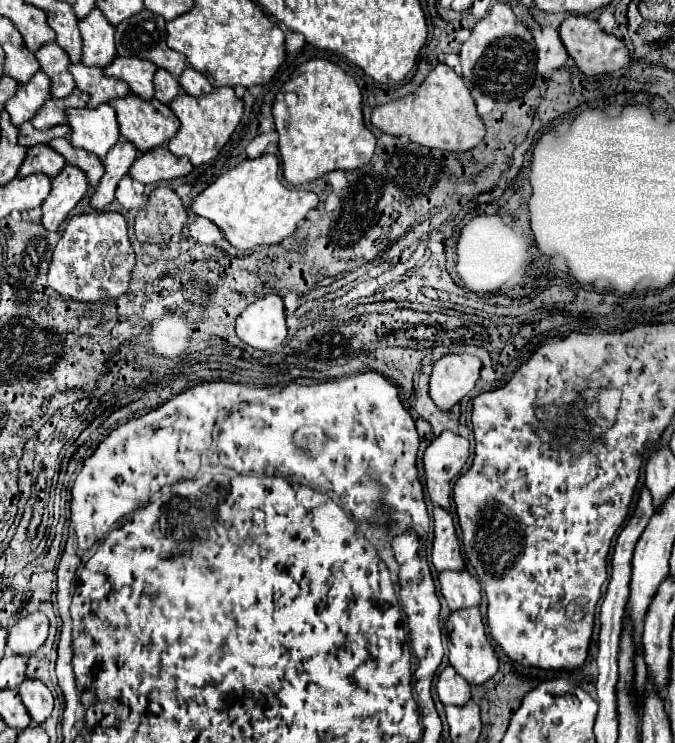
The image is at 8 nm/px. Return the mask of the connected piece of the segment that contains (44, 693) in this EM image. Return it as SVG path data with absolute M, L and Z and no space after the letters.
M25 679L19 685L19 695L33 719L33 723L43 723L53 711L53 695L39 679Z

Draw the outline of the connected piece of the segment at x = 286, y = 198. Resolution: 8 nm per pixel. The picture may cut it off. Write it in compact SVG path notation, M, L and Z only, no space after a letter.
M263 153L257 159L245 159L203 189L193 199L191 211L215 223L235 249L247 251L259 245L281 243L295 233L305 215L317 207L319 197L311 191L291 191L283 187L277 173L279 161L275 155Z

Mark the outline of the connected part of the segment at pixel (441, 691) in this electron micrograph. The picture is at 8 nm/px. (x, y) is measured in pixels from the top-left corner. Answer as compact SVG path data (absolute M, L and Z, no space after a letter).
M451 665L439 673L435 689L443 705L465 705L471 699L469 683Z

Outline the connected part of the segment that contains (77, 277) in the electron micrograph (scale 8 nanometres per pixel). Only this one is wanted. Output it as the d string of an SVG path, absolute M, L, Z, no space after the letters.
M83 213L69 219L49 265L49 287L65 299L75 301L99 301L117 299L125 295L131 281L131 269L135 265L133 249L127 237L127 223L119 213Z

